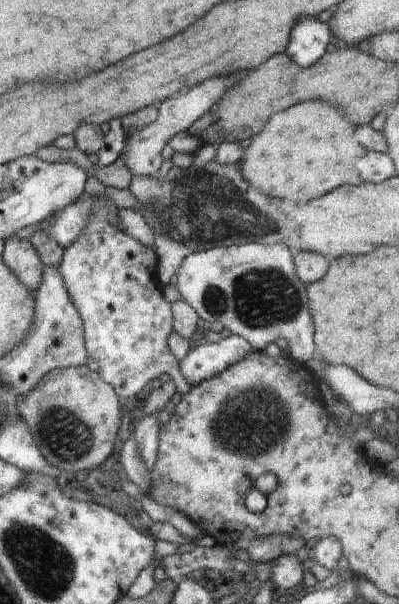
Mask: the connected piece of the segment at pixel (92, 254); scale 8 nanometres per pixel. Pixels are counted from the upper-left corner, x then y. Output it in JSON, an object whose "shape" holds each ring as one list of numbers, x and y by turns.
{"shape":[[105,196,95,198,87,226,79,238,64,249,59,272,82,318,87,366,99,374,103,382,110,384,119,398,131,398,149,388,152,380,161,374,177,374,180,363,168,346,168,338,174,330,172,304,165,299,166,288,159,280,153,250,111,225,108,213]]}

